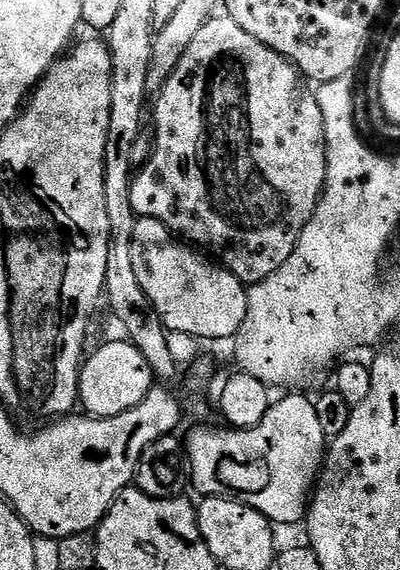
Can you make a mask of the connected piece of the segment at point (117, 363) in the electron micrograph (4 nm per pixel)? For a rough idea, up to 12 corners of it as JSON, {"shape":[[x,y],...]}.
{"shape":[[128,339],[84,357],[77,379],[88,415],[111,418],[155,387]]}

